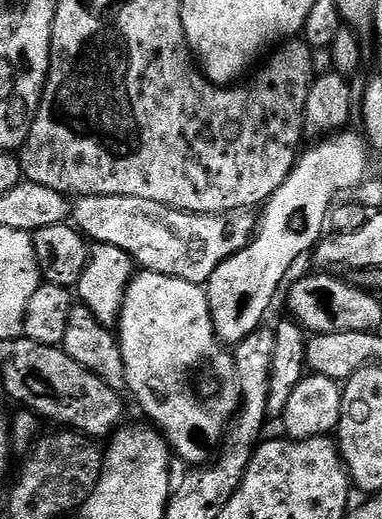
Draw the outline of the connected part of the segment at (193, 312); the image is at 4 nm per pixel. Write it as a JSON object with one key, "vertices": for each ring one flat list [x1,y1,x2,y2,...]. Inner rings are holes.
{"vertices":[[137,270,124,291,124,303,120,309,120,322,118,324,118,342,122,353,122,361,126,365,127,394,132,394,136,398,137,405,153,419,149,420,159,428,164,438,167,439,168,446,174,452,177,460,185,459,186,462,192,463,188,465,207,464,213,458,214,449,219,448,229,422,235,416,240,405,240,382,236,372,236,363,232,360,232,351,221,343,214,333,207,290,198,283,166,277,162,273,154,273,153,271]]}

